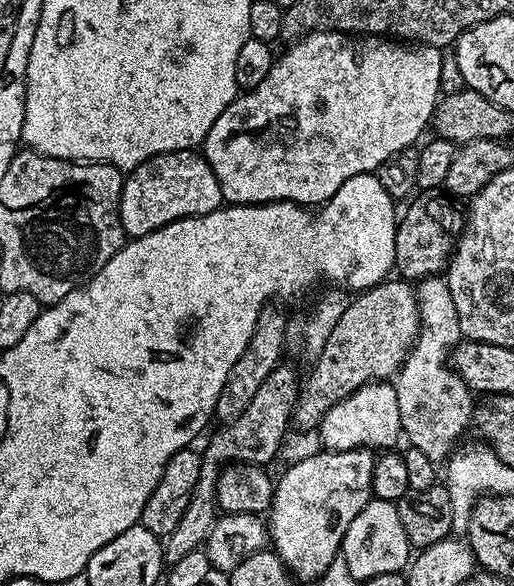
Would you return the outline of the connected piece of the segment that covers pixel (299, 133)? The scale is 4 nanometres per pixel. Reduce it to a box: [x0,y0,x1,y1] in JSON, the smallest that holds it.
[204,32,443,206]

